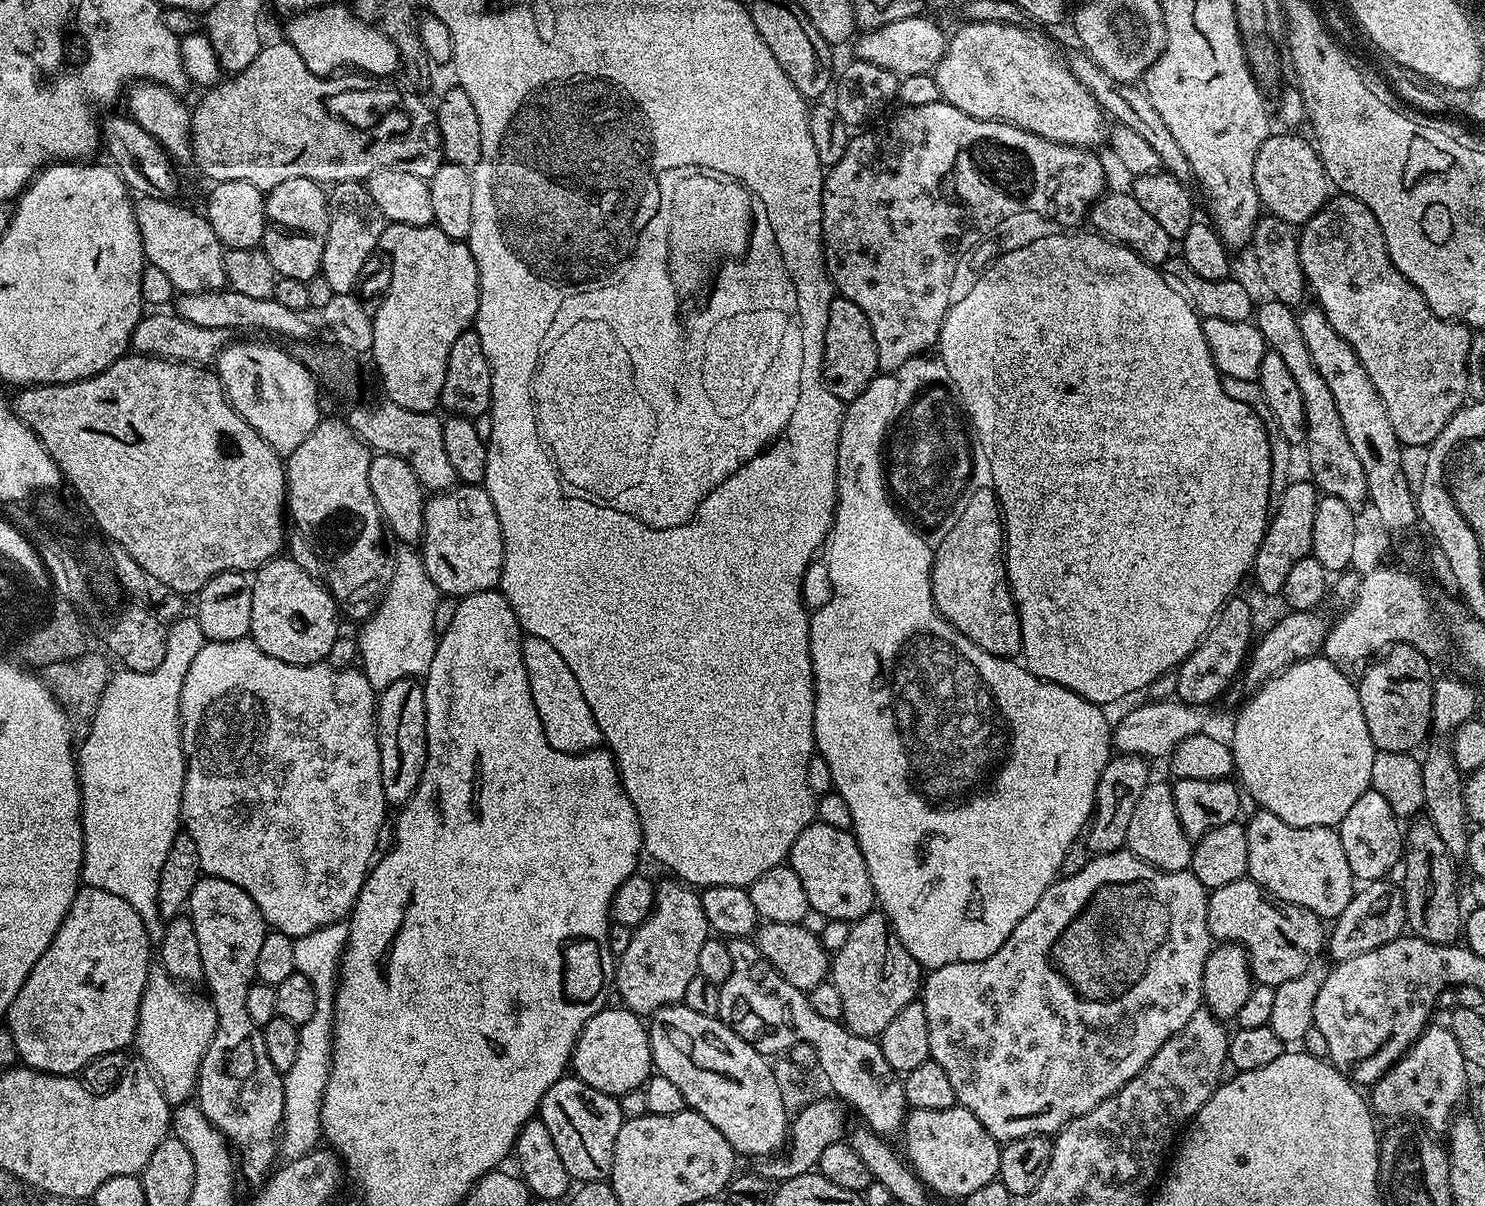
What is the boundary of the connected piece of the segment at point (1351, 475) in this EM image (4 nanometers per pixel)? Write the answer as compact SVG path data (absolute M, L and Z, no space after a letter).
M1275 298L1267 299L1255 305L1254 323L1265 345L1286 361L1294 383L1302 393L1302 406L1306 406L1306 438L1302 451L1308 455L1308 468L1312 471L1310 479L1323 495L1339 498L1341 502L1346 502L1346 506L1359 509L1368 500L1366 470L1362 470L1362 462L1358 462L1358 454L1354 454L1354 446L1350 446L1350 438L1346 438L1334 394L1330 394L1322 374L1318 374L1318 366L1314 366L1314 358L1310 358L1306 338L1302 338L1302 330L1298 330L1293 305Z

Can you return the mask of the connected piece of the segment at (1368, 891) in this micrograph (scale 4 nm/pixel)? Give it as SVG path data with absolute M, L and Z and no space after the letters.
M1391 879L1369 880L1363 885L1364 888L1353 895L1352 901L1346 906L1346 910L1342 910L1342 914L1335 917L1336 924L1326 936L1326 952L1333 961L1339 962L1346 958L1354 958L1358 954L1366 954L1366 950L1374 950L1378 946L1382 946L1386 942L1396 940L1405 931L1408 923L1408 915L1406 914L1406 906L1404 905L1404 893L1399 883L1391 884Z

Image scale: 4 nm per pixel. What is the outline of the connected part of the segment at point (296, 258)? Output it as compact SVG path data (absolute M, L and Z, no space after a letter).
M290 178L271 188L264 198L268 225L262 247L277 277L312 280L320 275L322 250L328 233L328 197L325 189L310 178Z

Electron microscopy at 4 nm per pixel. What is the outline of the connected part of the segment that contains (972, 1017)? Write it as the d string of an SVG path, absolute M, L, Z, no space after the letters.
M1149 782L1146 790L1142 790L1142 798L1138 798L1138 806L1134 806L1134 815L1130 817L1126 838L1127 850L1093 855L1088 864L1078 870L1078 874L1057 879L1055 884L1050 885L1046 894L1038 898L1038 906L1034 906L1034 910L1030 910L1030 914L1026 914L1026 918L1014 926L1014 934L1010 934L1010 938L1006 938L1006 942L1002 942L1000 949L990 954L990 958L978 962L954 962L933 968L923 977L922 1003L926 1010L926 1026L930 1030L930 1058L938 1062L942 1070L946 1070L950 1086L954 1086L957 1105L970 1110L970 1114L974 1114L974 1118L986 1126L997 1142L1017 1140L1023 1136L1055 1134L1074 1118L1094 1110L1094 1106L1118 1094L1118 1090L1122 1090L1122 1086L1126 1086L1126 1082L1137 1076L1146 1062L1150 1062L1150 1058L1162 1050L1169 1038L1178 1034L1178 1030L1182 1030L1182 1026L1194 1018L1194 1010L1201 1008L1204 1003L1202 970L1214 947L1208 929L1210 892L1202 886L1202 882L1198 882L1191 870L1185 870L1191 865L1194 844L1185 834L1178 818L1171 783Z

